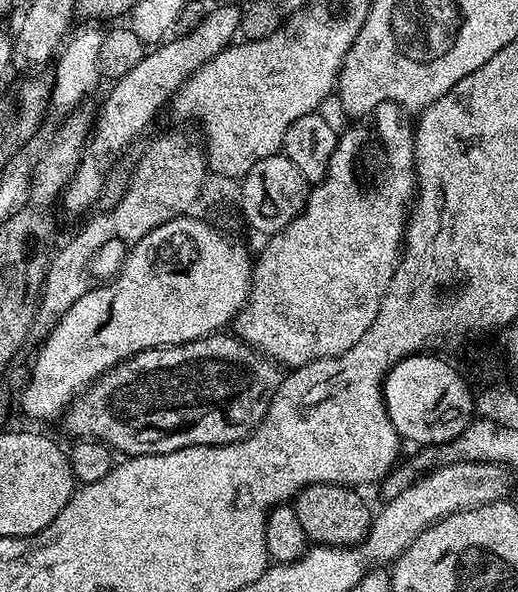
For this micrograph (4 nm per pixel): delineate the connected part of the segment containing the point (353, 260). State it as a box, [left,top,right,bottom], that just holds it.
[235,101,415,367]

